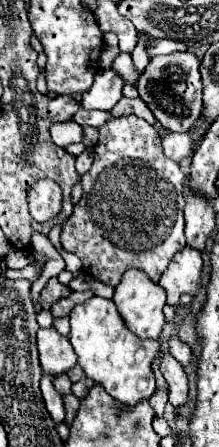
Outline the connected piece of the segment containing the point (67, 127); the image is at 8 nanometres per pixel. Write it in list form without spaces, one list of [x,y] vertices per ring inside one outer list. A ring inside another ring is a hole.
[[[58,122],[58,124],[52,124],[50,136],[52,136],[52,142],[56,142],[58,146],[68,146],[82,140],[82,128],[76,122]]]

